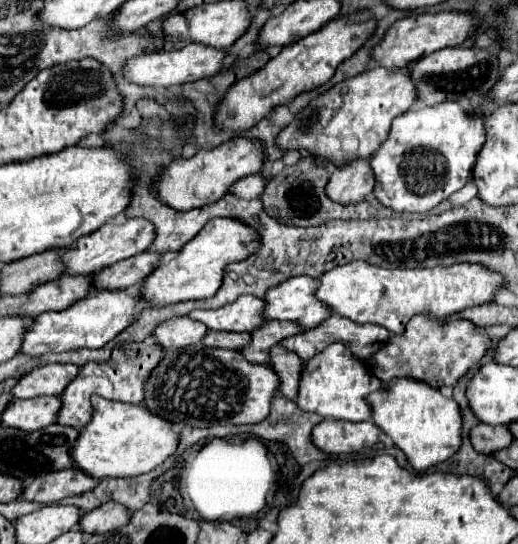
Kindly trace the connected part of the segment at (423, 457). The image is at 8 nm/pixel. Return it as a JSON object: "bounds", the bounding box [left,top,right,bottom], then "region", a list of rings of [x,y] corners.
{"bounds":[369,377,463,471],"region":[[[403,377],[387,391],[373,393],[369,401],[373,407],[373,421],[393,437],[415,471],[439,465],[459,451],[463,443],[463,413],[459,403],[453,397],[441,395],[439,389]]]}

